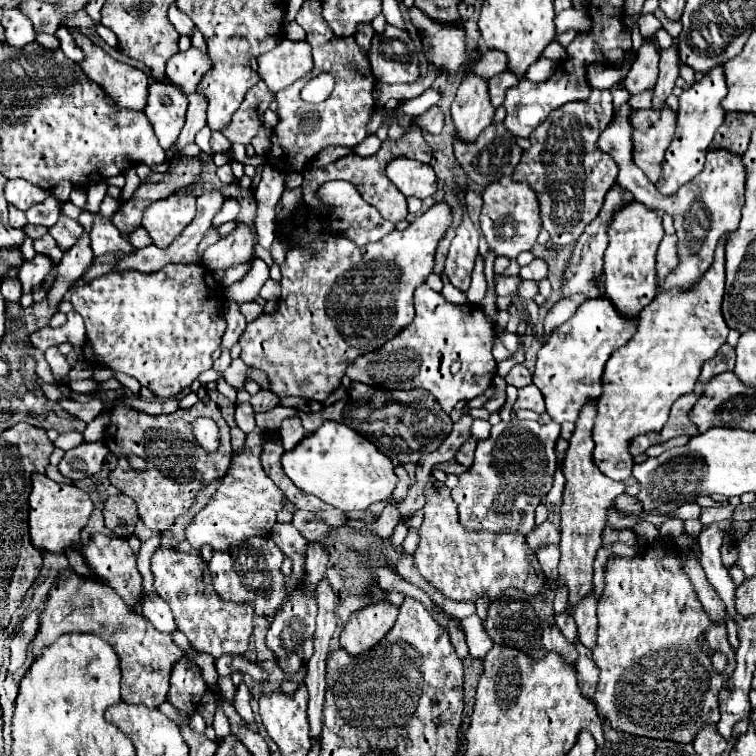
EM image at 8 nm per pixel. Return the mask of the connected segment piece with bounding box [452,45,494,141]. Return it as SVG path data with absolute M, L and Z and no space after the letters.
M474 45L464 65L464 75L452 103L452 119L464 141L476 141L482 129L492 123L494 107L488 95L488 79L472 73L472 67L484 57L482 47Z

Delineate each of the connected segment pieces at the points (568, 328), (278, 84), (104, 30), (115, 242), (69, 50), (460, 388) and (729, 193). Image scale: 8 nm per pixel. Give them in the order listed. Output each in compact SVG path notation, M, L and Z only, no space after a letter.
M598 297L598 299L588 299L584 301L578 311L560 327L556 327L542 349L538 351L536 359L536 371L534 371L534 385L542 391L544 401L546 401L546 413L556 421L556 423L566 423L566 421L576 421L580 407L592 399L602 395L602 373L604 365L610 359L610 355L622 347L638 327L638 317L624 317L614 303L608 297Z
M282 39L276 49L258 57L258 73L270 91L278 93L312 71L312 47L308 41Z
M99 21L94 22L96 32L99 36L111 47L117 47L119 45L116 35L110 31L107 27L104 27Z
M96 219L96 227L92 229L92 249L94 255L114 253L114 251L130 254L136 251L136 248L120 235L120 231L112 225L110 219Z
M60 25L58 27L58 31L54 33L54 35L58 35L60 37L60 49L72 59L72 61L82 61L84 59L84 55L82 55L82 51L74 45L74 39L70 37L70 33L68 33L68 27L66 25Z
M426 283L414 291L414 309L414 321L400 331L400 335L390 339L378 351L360 355L348 365L346 375L352 381L390 391L426 389L442 409L450 413L458 405L482 395L496 375L496 361L490 353L496 337L494 325L482 315L478 305L470 303L468 309L452 305Z
M612 87L614 95L614 107L618 111L618 117L612 127L604 129L604 133L598 139L598 149L606 151L612 155L612 159L618 165L618 177L616 183L630 191L636 201L644 203L646 207L658 211L658 213L668 213L674 219L676 235L680 241L680 265L676 271L666 279L664 291L674 289L674 287L690 287L692 281L698 281L704 271L712 265L714 259L714 249L724 233L730 233L738 227L740 223L740 211L744 205L744 183L746 183L746 167L744 167L744 157L738 153L732 153L728 149L714 149L706 157L706 165L700 175L696 175L690 183L682 185L674 195L660 195L660 191L646 179L646 175L634 165L632 161L632 141L630 141L630 125L628 125L628 97L630 93L624 91L624 87Z

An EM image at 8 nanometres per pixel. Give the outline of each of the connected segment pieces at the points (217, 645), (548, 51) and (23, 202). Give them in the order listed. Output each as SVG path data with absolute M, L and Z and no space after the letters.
M158 547L152 555L152 575L154 587L158 595L168 601L178 629L186 633L186 637L198 651L206 651L212 657L220 657L224 653L242 655L248 649L248 641L254 627L254 603L224 601L214 591L212 575L202 557Z
M550 43L550 45L542 51L540 57L546 57L546 59L552 59L552 61L560 63L560 61L564 61L564 57L568 57L568 53L566 53L566 49L564 49L560 43Z
M20 177L18 179L10 179L6 183L4 193L6 193L8 203L12 203L14 207L18 207L22 211L26 211L28 207L32 207L36 203L42 203L46 197L50 197L50 191L40 189L40 187L28 183L26 179L20 179Z

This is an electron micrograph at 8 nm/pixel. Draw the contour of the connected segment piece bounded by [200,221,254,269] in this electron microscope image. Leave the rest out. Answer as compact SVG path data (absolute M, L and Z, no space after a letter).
M236 223L236 229L222 241L212 245L212 251L202 253L202 265L208 269L226 269L236 263L244 263L254 253L254 233L246 223Z

